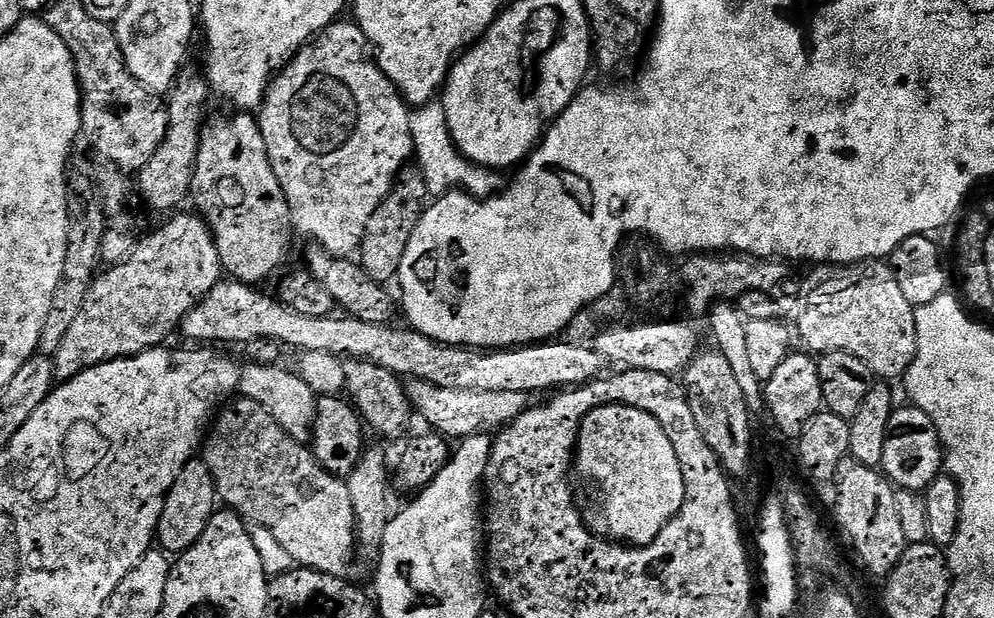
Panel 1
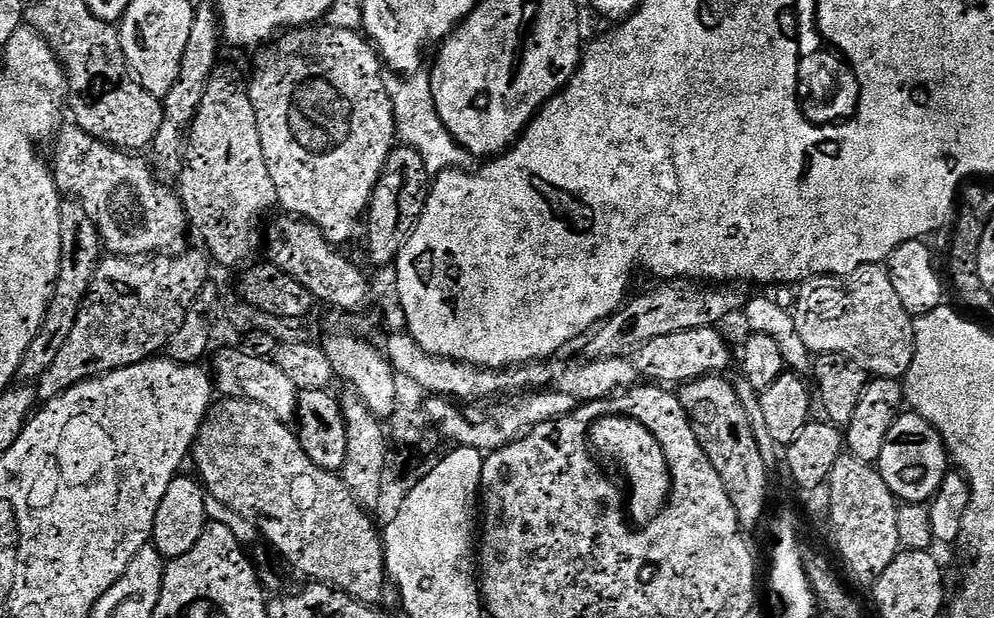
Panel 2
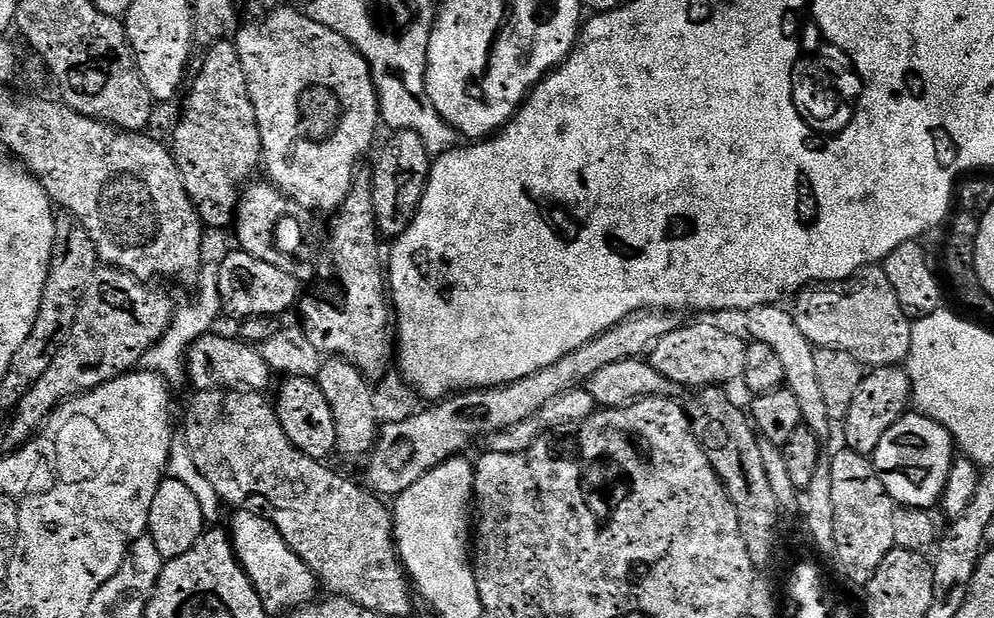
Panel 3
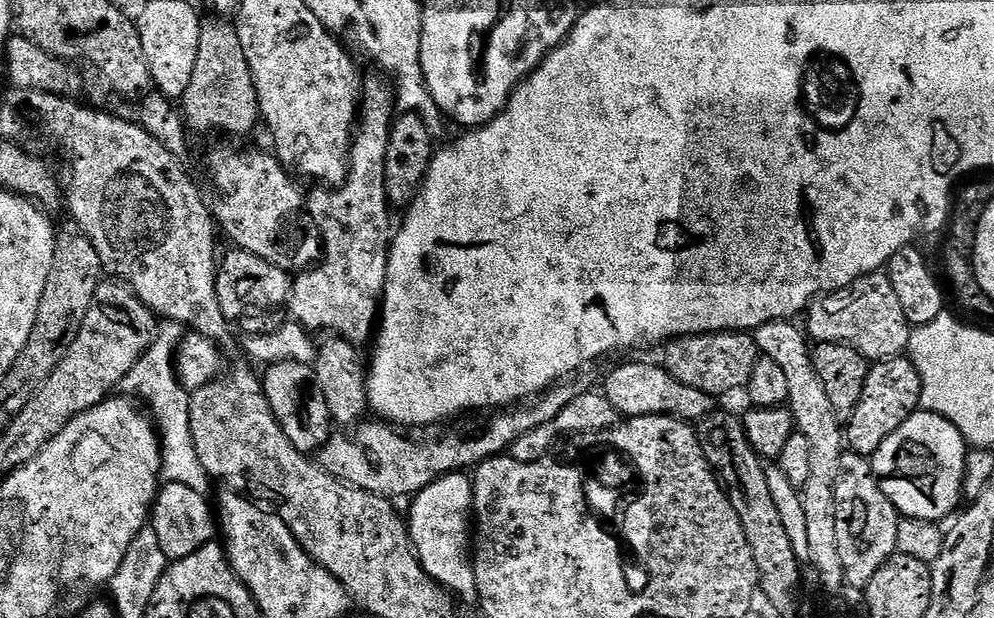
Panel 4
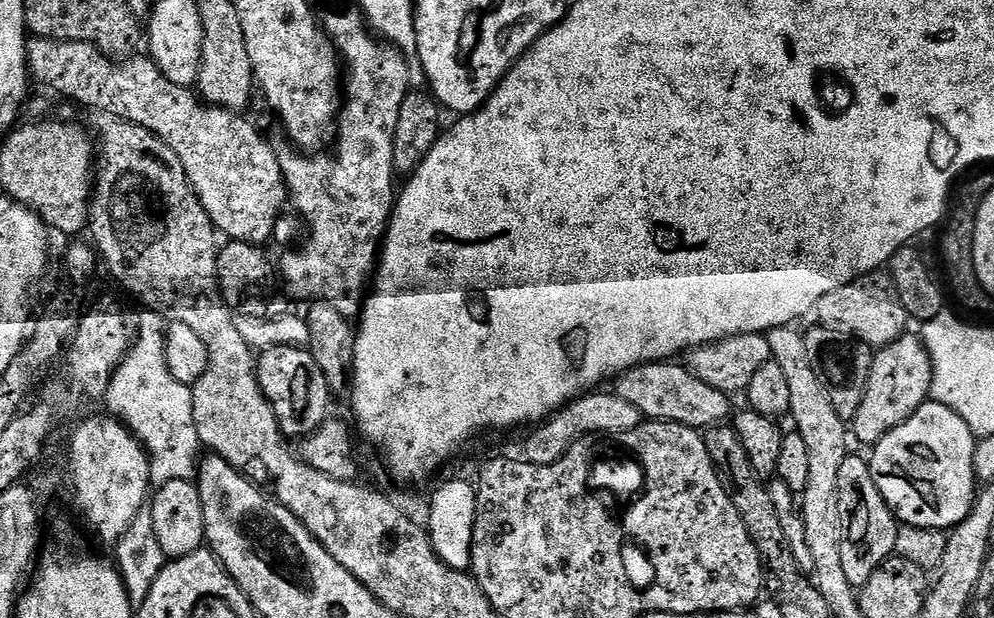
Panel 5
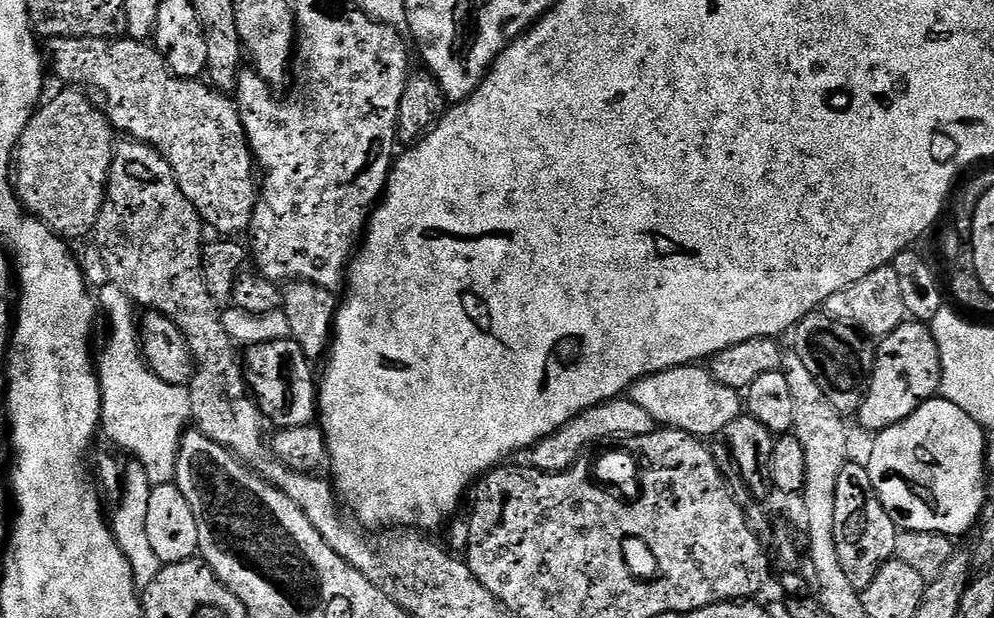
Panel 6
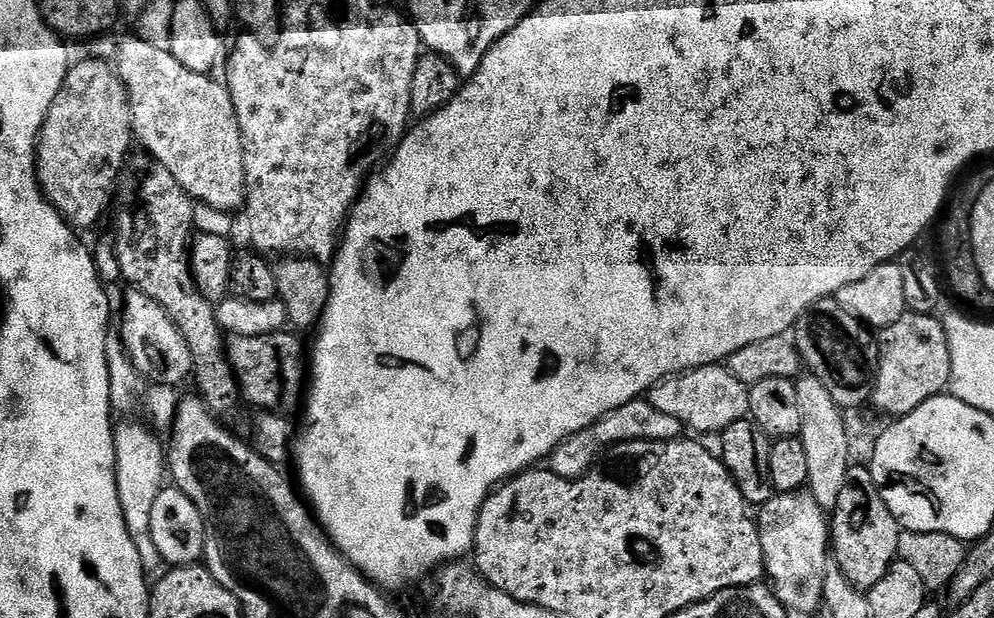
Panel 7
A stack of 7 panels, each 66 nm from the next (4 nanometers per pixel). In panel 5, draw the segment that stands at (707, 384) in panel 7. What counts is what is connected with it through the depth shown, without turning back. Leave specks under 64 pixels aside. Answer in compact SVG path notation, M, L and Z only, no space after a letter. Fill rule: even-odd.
M657 362L639 364L625 372L615 381L614 391L636 406L641 417L648 420L665 420L682 426L690 426L697 430L707 430L723 425L724 420L733 411L729 393L714 390L714 386L706 386L693 372L680 362ZM732 408L732 409L731 409Z

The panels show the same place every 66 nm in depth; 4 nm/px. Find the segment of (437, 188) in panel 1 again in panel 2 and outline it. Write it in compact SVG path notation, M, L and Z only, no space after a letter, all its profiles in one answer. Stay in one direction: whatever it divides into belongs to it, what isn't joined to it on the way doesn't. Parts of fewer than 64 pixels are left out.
M388 74L384 77L384 85L394 110L399 143L422 154L422 162L426 162L429 174L464 170L469 167L470 157L467 150L460 147L459 142L450 134L450 130L446 130L438 114L432 97L432 85L427 75L416 74L411 78L401 78L396 74Z

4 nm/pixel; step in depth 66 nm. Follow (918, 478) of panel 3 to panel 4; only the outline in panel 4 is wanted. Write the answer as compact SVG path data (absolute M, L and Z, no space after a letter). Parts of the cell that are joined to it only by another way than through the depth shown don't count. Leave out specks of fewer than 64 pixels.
M918 410L909 420L902 422L902 426L882 442L882 446L878 446L870 463L880 488L901 517L944 522L961 507L968 452L970 448L964 435L947 418Z

